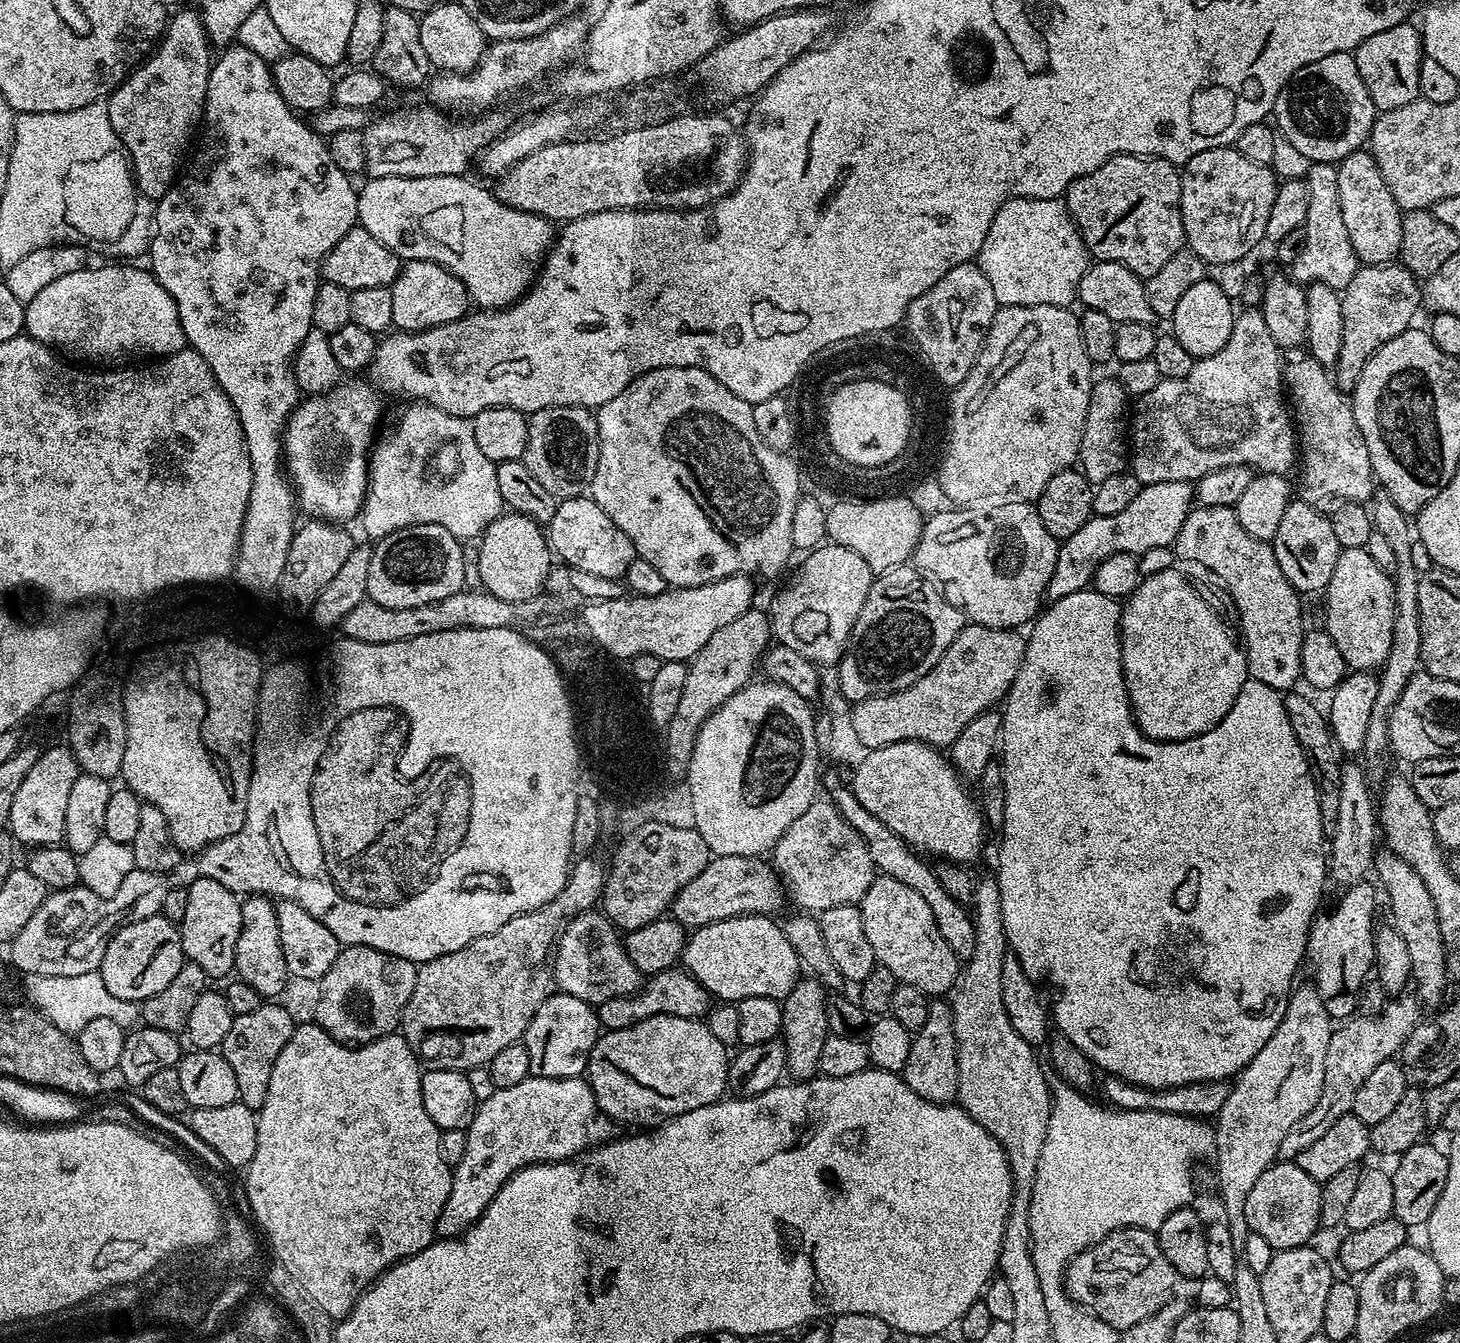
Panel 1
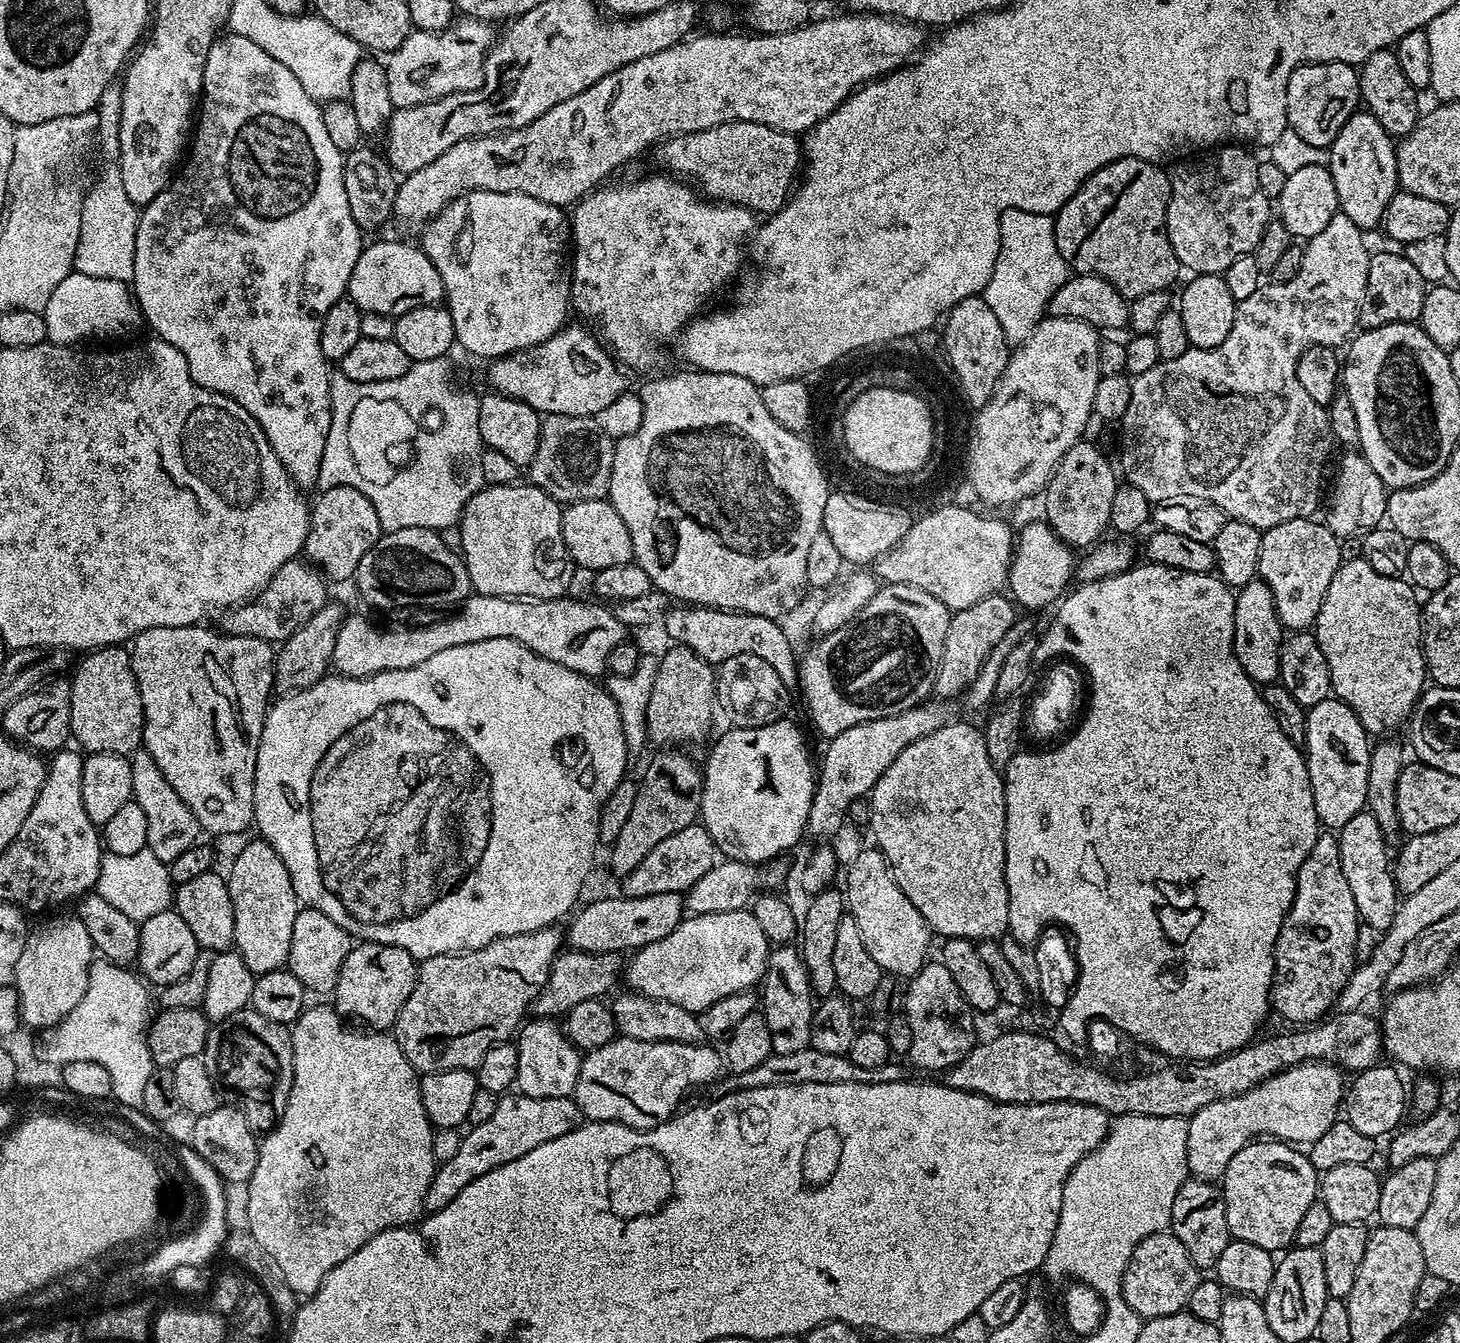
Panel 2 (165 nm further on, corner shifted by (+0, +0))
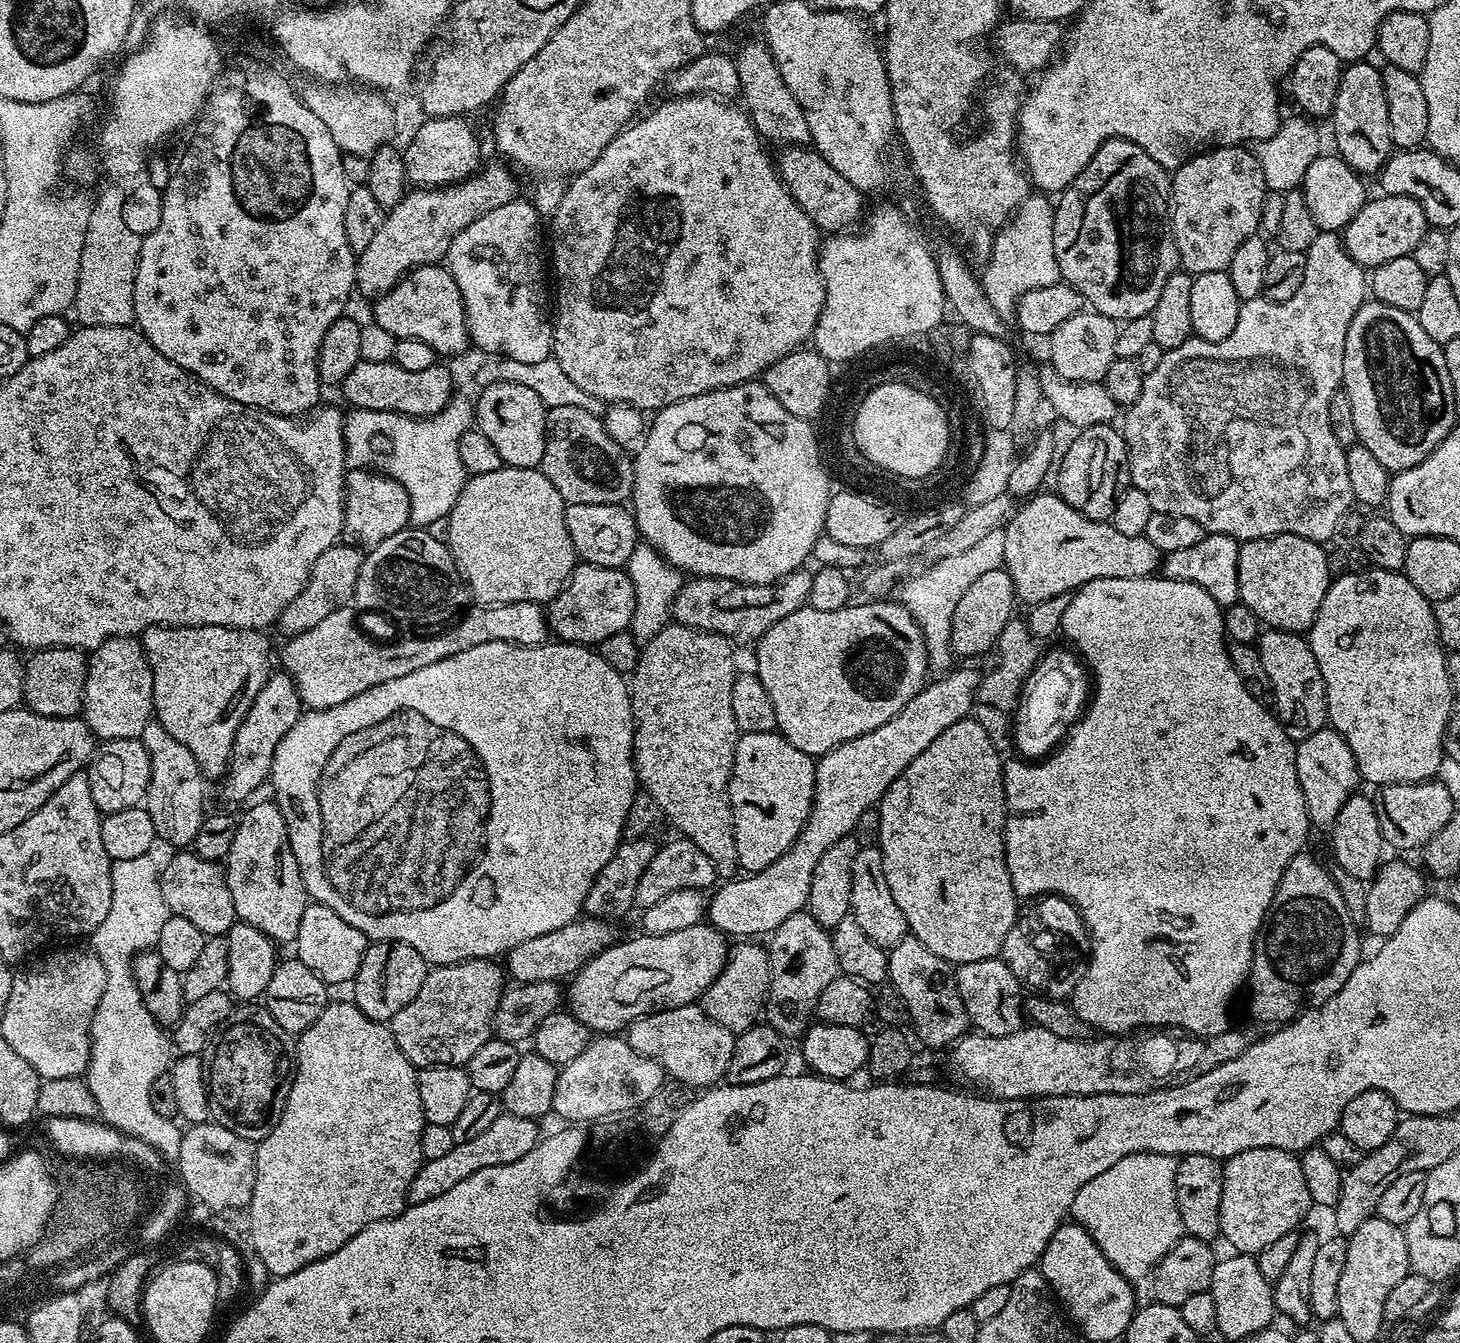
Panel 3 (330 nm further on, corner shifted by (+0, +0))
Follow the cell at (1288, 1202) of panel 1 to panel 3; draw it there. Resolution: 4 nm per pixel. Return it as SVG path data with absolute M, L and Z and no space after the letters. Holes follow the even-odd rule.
M1251 1148L1250 1150L1242 1150L1238 1154L1228 1157L1224 1164L1224 1181L1222 1182L1222 1206L1220 1207L1220 1236L1228 1239L1229 1249L1235 1250L1240 1254L1258 1254L1262 1250L1266 1250L1266 1246L1271 1246L1274 1242L1278 1242L1278 1238L1282 1238L1282 1234L1290 1234L1297 1231L1307 1214L1308 1208L1313 1207L1310 1198L1310 1190L1306 1190L1306 1177L1302 1175L1302 1166L1299 1159L1293 1153L1282 1150L1281 1148Z

